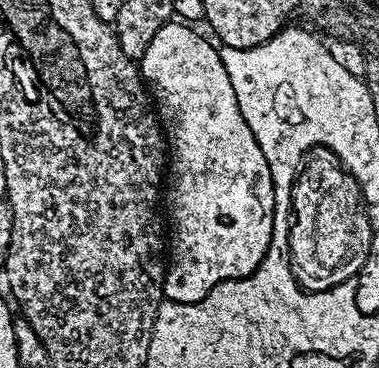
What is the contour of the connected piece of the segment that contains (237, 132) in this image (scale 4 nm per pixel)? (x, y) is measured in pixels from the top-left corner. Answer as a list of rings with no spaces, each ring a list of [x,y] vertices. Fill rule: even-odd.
[[[170,19],[166,25],[159,27],[159,31],[155,33],[155,39],[151,39],[147,51],[141,56],[139,62],[141,80],[145,82],[148,92],[151,94],[151,100],[155,106],[155,112],[160,120],[166,142],[171,143],[171,156],[167,161],[167,209],[169,205],[170,211],[173,212],[173,233],[171,229],[171,252],[167,257],[164,300],[184,305],[202,301],[221,281],[234,281],[240,277],[250,277],[259,267],[259,263],[263,263],[273,238],[275,191],[269,179],[269,164],[262,158],[261,146],[254,142],[253,130],[247,127],[247,123],[239,111],[235,87],[231,87],[229,72],[223,63],[218,46],[208,36],[206,37],[200,37],[195,30],[180,25],[177,19]]]

